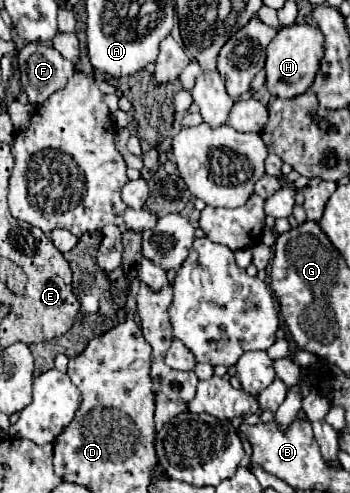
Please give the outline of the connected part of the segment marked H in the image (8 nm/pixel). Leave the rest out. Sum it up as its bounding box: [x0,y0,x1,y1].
[267,24,323,98]

